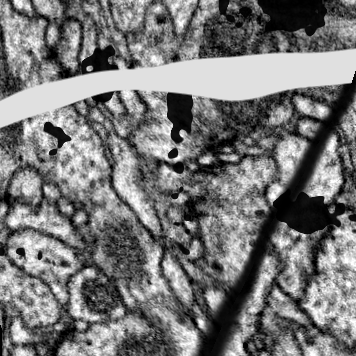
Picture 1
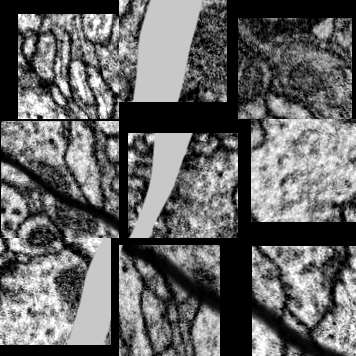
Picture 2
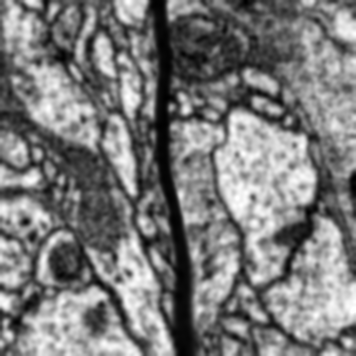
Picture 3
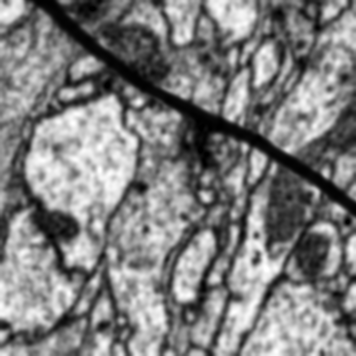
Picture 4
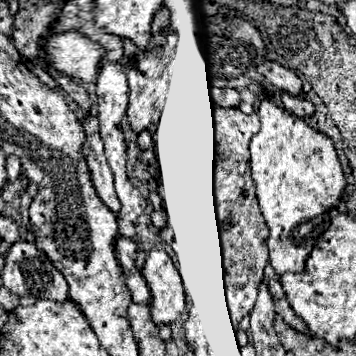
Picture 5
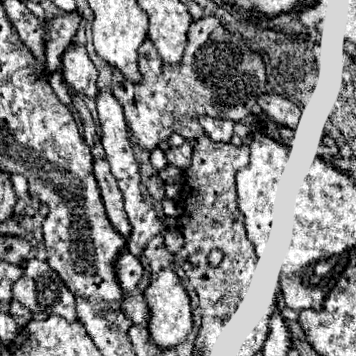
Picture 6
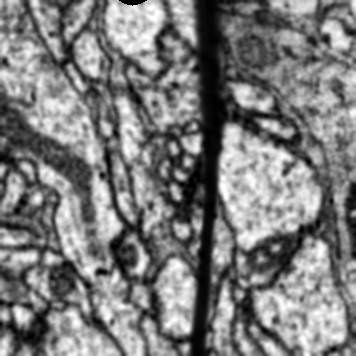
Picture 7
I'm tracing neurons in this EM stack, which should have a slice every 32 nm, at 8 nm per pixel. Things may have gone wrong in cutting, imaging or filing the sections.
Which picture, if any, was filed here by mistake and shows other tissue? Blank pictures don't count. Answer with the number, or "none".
none

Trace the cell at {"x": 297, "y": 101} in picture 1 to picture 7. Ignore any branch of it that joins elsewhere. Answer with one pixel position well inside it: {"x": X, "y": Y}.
{"x": 252, "y": 98}

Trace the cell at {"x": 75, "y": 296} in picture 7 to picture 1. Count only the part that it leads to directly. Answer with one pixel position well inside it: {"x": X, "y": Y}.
{"x": 95, "y": 298}

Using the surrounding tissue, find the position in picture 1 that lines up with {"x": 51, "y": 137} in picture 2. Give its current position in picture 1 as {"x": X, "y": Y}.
{"x": 91, "y": 158}

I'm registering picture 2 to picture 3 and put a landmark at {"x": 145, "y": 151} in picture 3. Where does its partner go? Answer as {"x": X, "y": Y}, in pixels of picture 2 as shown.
{"x": 109, "y": 162}

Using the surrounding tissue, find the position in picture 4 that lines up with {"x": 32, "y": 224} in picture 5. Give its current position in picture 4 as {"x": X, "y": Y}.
{"x": 319, "y": 204}

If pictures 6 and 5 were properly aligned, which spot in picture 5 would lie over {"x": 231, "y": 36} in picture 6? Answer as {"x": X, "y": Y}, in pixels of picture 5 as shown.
{"x": 217, "y": 9}

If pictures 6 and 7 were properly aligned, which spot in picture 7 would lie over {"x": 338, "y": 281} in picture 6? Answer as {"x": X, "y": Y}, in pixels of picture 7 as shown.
{"x": 290, "y": 260}

